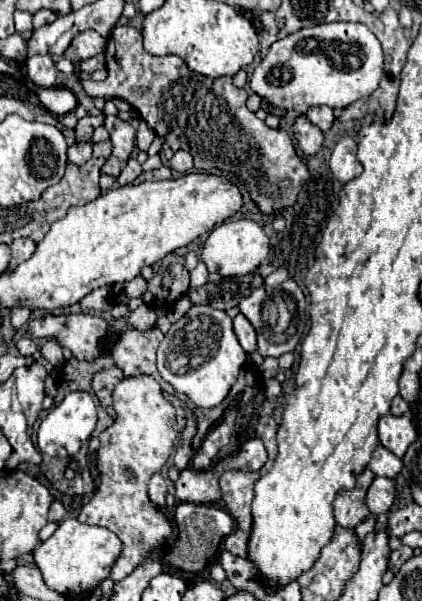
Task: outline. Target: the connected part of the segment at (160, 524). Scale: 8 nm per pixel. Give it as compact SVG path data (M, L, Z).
M119 382L113 390L113 408L117 412L115 424L99 436L101 448L97 458L101 462L97 460L97 468L101 472L101 486L97 488L93 500L81 508L77 518L85 524L103 526L119 536L123 548L109 574L111 580L117 582L137 568L139 562L153 552L153 548L173 536L169 520L149 502L147 482L169 460L179 432L175 407L163 398L161 388Z

